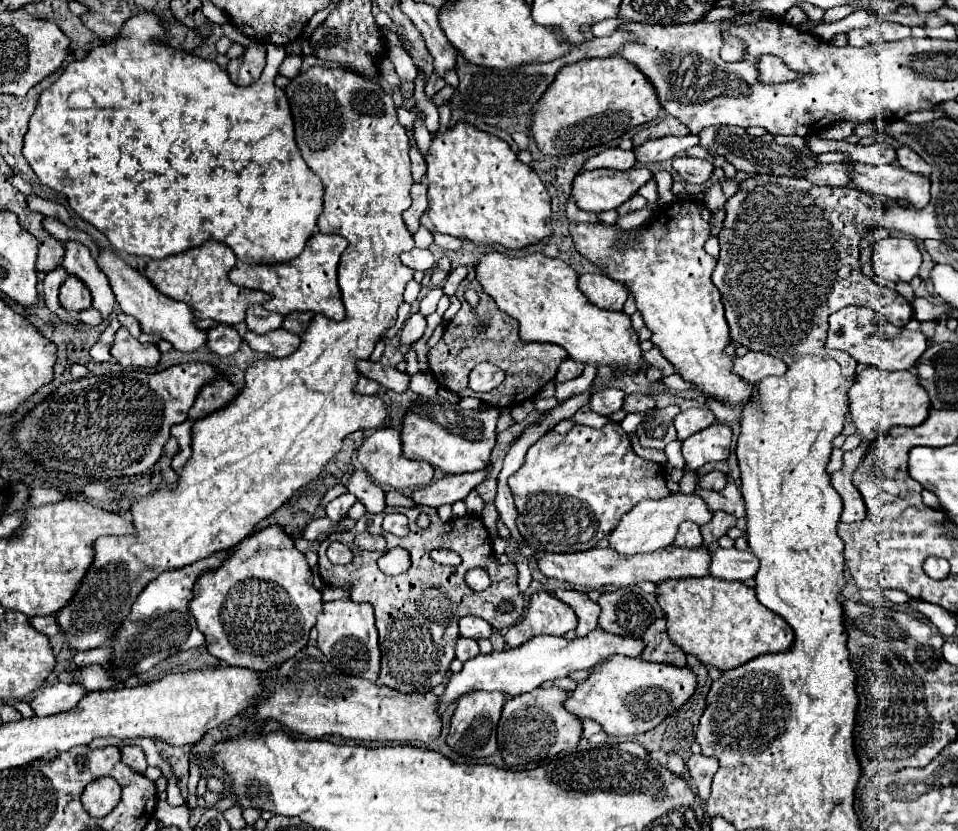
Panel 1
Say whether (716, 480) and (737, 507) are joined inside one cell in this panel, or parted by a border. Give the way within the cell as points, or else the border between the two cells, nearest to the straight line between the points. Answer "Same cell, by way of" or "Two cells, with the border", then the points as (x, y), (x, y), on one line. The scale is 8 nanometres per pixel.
Two cells, with the border (698, 483), (702, 487), (708, 488), (709, 490), (716, 492), (722, 491), (722, 489), (725, 489), (726, 485), (729, 484)

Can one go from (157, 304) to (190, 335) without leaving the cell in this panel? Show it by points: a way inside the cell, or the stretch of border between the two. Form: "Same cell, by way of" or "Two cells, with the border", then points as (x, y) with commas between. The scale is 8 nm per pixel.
Same cell, by way of (165, 312)

